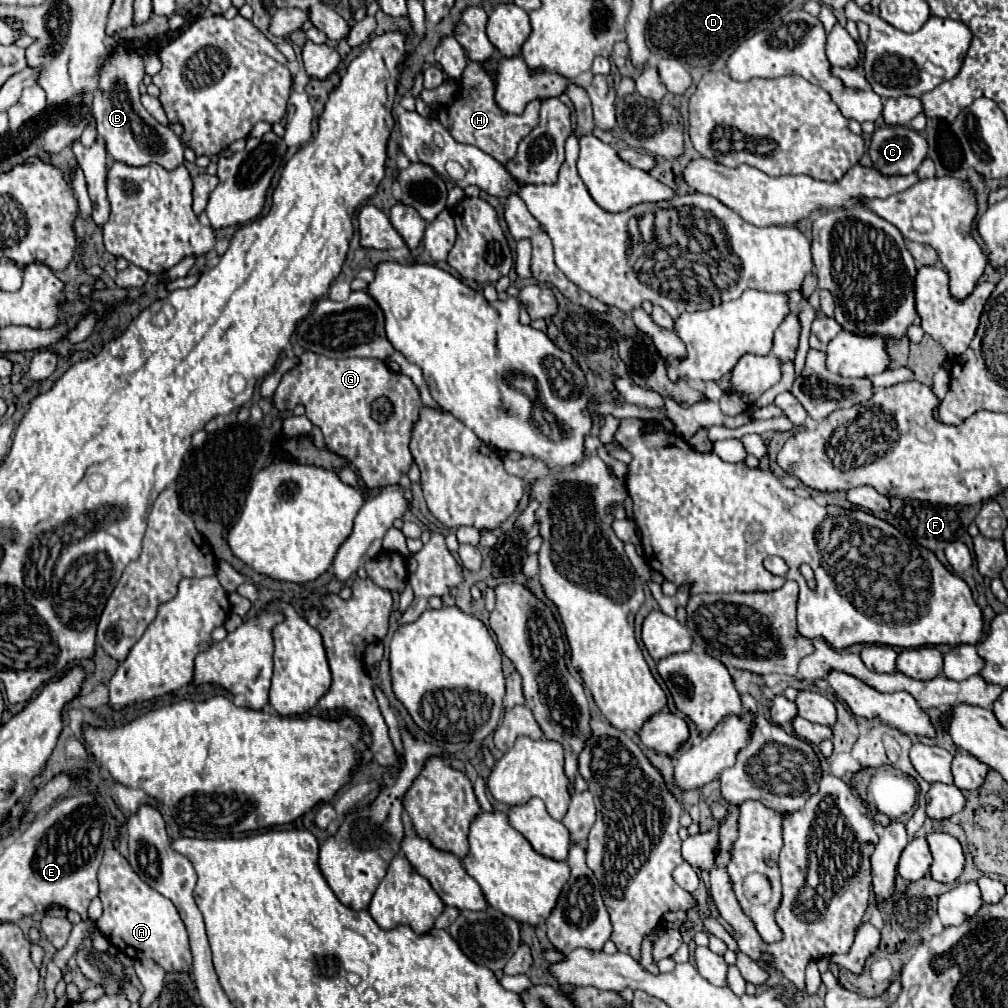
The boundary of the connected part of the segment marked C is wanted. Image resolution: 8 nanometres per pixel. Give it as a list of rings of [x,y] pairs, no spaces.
[[[880,127],[872,135],[868,155],[882,175],[914,173],[928,153],[926,139],[906,127]]]

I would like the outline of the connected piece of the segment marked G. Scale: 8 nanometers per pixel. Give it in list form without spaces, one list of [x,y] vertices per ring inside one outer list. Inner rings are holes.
[[[304,351],[298,357],[298,365],[282,375],[272,403],[282,413],[304,405],[312,425],[322,429],[328,449],[344,455],[368,491],[398,485],[402,473],[410,471],[408,441],[412,423],[422,409],[420,393],[406,375],[390,371],[380,359],[330,359]],[[380,397],[392,403],[392,415],[384,421],[372,419],[372,403]]]

